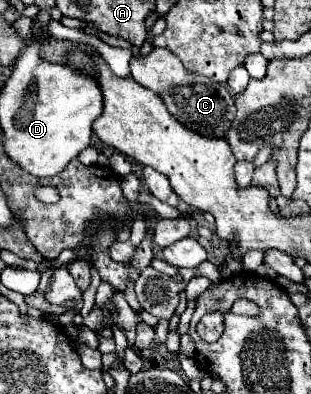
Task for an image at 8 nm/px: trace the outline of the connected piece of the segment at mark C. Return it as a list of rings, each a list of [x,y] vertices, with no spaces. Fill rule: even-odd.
[[[153,48],[147,56],[131,58],[131,76],[137,84],[153,90],[181,124],[203,136],[225,136],[235,118],[235,102],[229,88],[211,82],[207,76],[187,72],[181,60],[167,48]]]

